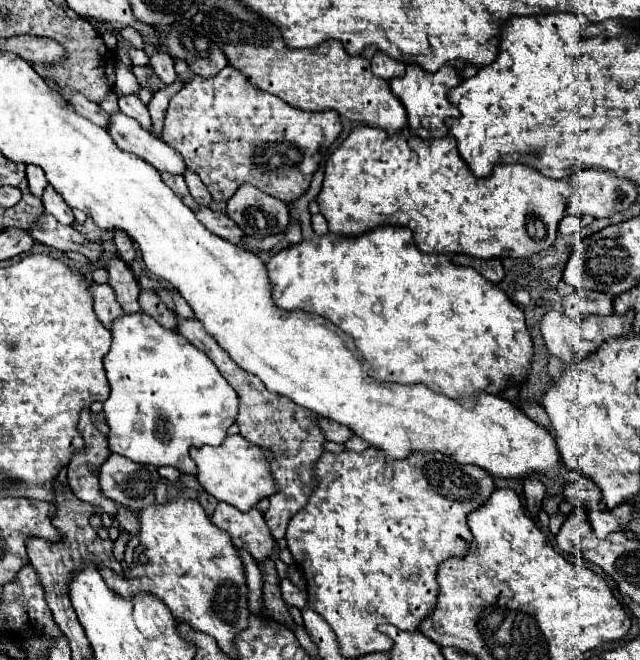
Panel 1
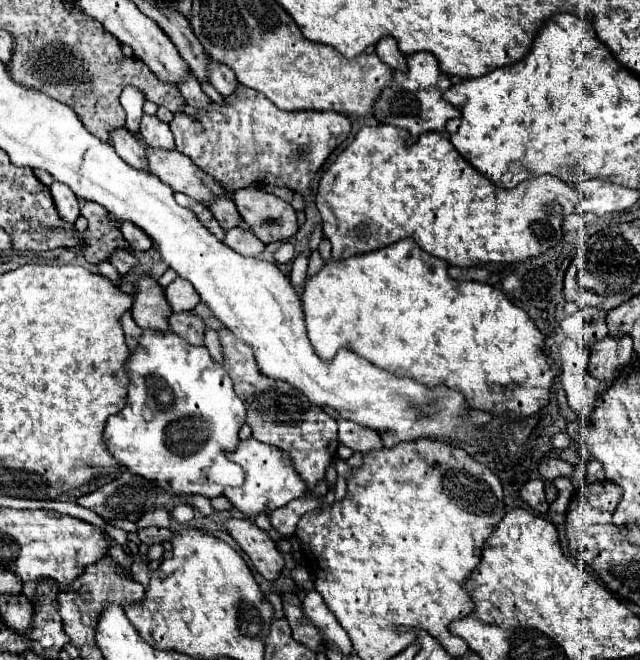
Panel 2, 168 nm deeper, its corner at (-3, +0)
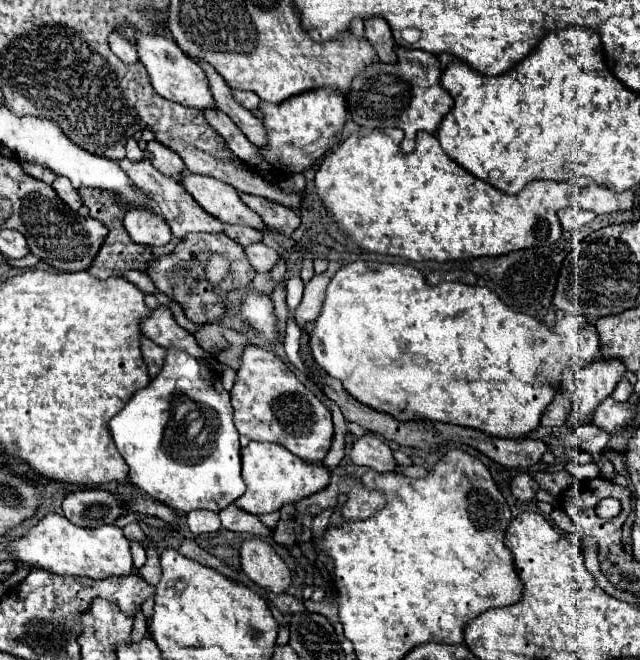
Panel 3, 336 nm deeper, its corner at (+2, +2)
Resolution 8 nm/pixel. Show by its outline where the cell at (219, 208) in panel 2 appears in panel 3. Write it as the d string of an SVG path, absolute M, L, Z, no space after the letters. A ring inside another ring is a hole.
M224 224L224 232L230 234L232 240L238 240L242 246L246 246L246 244L256 242L256 240L262 238L258 230L248 228L248 226L230 226L230 224Z

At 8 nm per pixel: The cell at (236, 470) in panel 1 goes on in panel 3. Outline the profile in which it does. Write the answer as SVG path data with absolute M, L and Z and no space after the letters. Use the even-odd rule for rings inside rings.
M250 442L242 448L242 478L246 482L246 492L234 504L248 514L262 516L318 492L318 488L324 488L330 482L330 472L322 464L308 464L296 458L284 446L272 442Z

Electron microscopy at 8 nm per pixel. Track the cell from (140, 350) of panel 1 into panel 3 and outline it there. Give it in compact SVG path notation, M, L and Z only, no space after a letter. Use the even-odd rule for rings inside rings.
M166 350L166 358L158 376L128 400L128 404L108 422L108 430L118 452L130 468L130 482L142 488L154 500L160 500L178 512L192 512L198 508L218 512L242 496L246 488L240 476L240 442L238 430L234 428L230 394L224 390L216 372L206 368L184 350Z

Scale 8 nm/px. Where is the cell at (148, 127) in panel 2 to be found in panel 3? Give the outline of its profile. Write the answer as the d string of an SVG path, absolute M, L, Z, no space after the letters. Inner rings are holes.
M152 140L148 142L146 150L144 150L144 156L160 170L160 172L166 172L166 176L178 176L178 172L184 172L186 166L182 162L182 158L170 150L168 146L164 146L162 142L158 140Z

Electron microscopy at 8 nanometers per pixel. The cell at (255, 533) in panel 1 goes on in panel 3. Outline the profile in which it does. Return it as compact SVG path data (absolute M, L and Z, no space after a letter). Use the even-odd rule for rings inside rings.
M244 540L240 546L240 564L246 576L262 588L280 594L286 592L290 586L288 566L266 540Z

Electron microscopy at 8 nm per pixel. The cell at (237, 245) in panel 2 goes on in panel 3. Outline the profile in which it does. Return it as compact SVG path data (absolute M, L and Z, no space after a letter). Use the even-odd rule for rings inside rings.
M252 242L244 246L244 252L246 252L248 262L256 268L256 272L268 272L278 260L278 254L272 248L264 246L262 242Z

